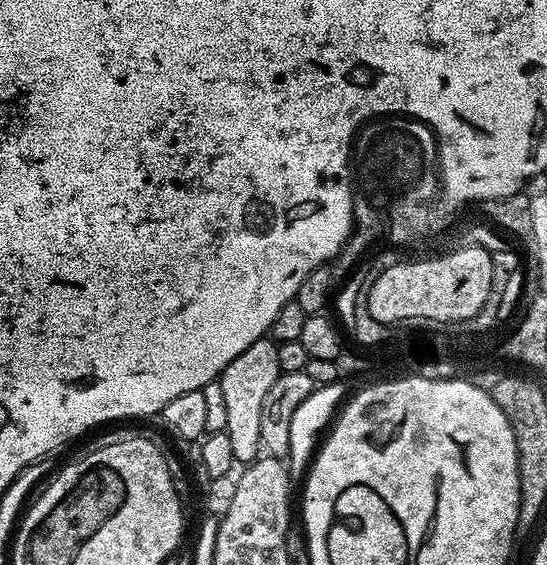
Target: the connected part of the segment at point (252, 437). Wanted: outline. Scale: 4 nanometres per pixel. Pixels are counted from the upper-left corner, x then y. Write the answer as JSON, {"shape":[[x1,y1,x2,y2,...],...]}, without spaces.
{"shape":[[263,339,252,343,248,351,240,351,228,367,224,367,220,384,224,391,224,407,228,414,226,434,232,443,232,455,235,462,249,463,258,460,262,453,260,443,260,411,264,411,264,399,268,396,272,383,282,373,278,358,278,345,273,340]]}

